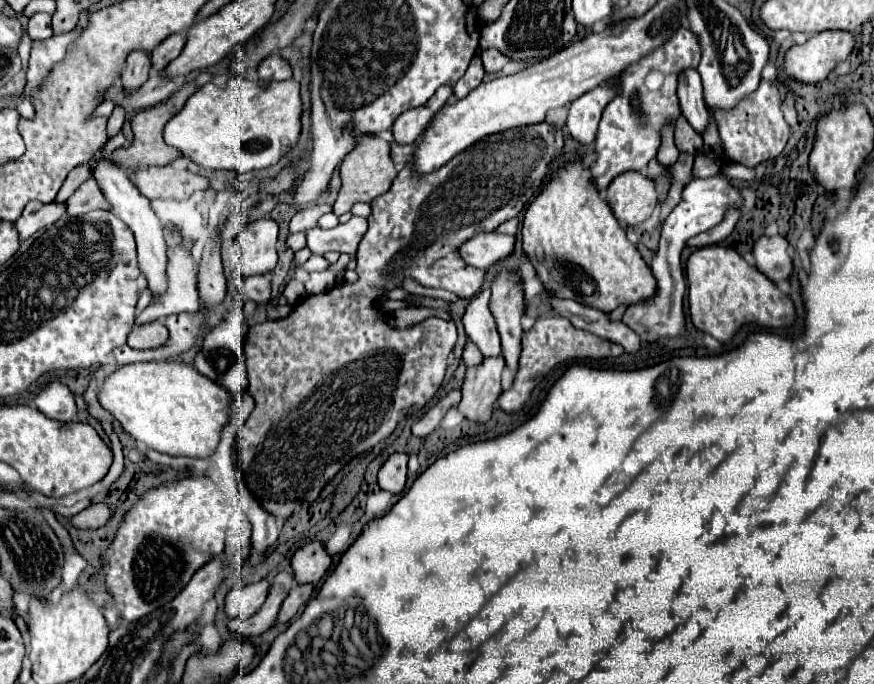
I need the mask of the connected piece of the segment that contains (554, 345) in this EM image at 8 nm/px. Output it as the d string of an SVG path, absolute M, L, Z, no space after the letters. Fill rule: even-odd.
M540 317L536 319L534 327L530 331L524 333L522 337L522 355L520 355L520 365L518 365L518 373L512 381L512 387L508 391L502 391L498 397L498 405L502 411L506 413L514 413L518 411L526 399L530 397L532 389L538 385L538 381L558 363L570 361L570 359L602 359L602 357L618 357L622 355L624 349L620 349L620 345L612 343L612 341L604 341L588 331L580 331L576 329L566 317Z

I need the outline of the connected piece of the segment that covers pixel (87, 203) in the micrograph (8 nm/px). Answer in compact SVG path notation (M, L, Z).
M92 175L68 199L68 213L72 217L80 217L80 215L90 213L90 211L96 211L96 209L110 211L110 203L102 197L102 191L100 191L100 187L98 187L98 183L96 183L96 179Z

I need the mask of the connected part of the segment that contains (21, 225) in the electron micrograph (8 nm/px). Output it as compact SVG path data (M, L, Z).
M36 201L28 203L24 207L24 213L16 221L16 229L20 233L20 241L24 241L30 235L34 235L38 229L50 227L64 213L66 213L66 203L56 203L56 201L48 203L48 205L42 205L42 203L36 203Z

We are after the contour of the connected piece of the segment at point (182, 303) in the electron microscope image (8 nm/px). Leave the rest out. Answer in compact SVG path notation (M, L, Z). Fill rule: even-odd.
M184 237L178 245L170 247L168 255L168 291L164 291L160 297L156 297L142 313L136 317L136 323L150 323L160 317L172 315L172 313L196 313L202 309L200 293L198 293L198 277L196 277L196 259L192 255L194 239Z

